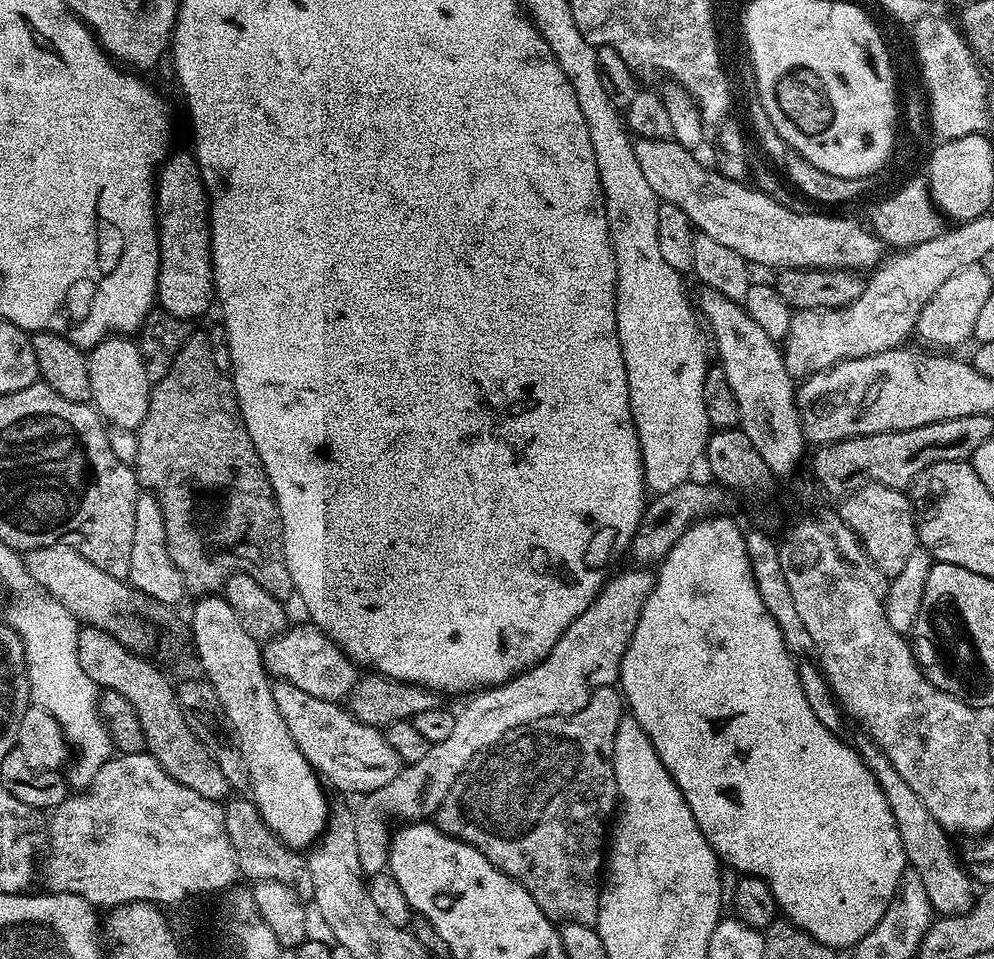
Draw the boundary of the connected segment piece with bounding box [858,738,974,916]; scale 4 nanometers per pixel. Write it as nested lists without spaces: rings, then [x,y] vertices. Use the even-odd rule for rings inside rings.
[[[864,738],[858,744],[860,757],[866,762],[866,766],[876,776],[878,786],[882,786],[882,794],[886,794],[886,803],[890,805],[890,814],[894,814],[894,826],[898,826],[898,838],[902,838],[902,850],[907,867],[917,872],[918,877],[926,888],[929,902],[932,904],[933,913],[940,916],[957,916],[972,909],[974,899],[974,881],[968,875],[963,863],[952,854],[948,846],[949,833],[926,810],[926,802],[910,790],[910,786],[898,770],[886,758],[886,754],[871,739]]]

